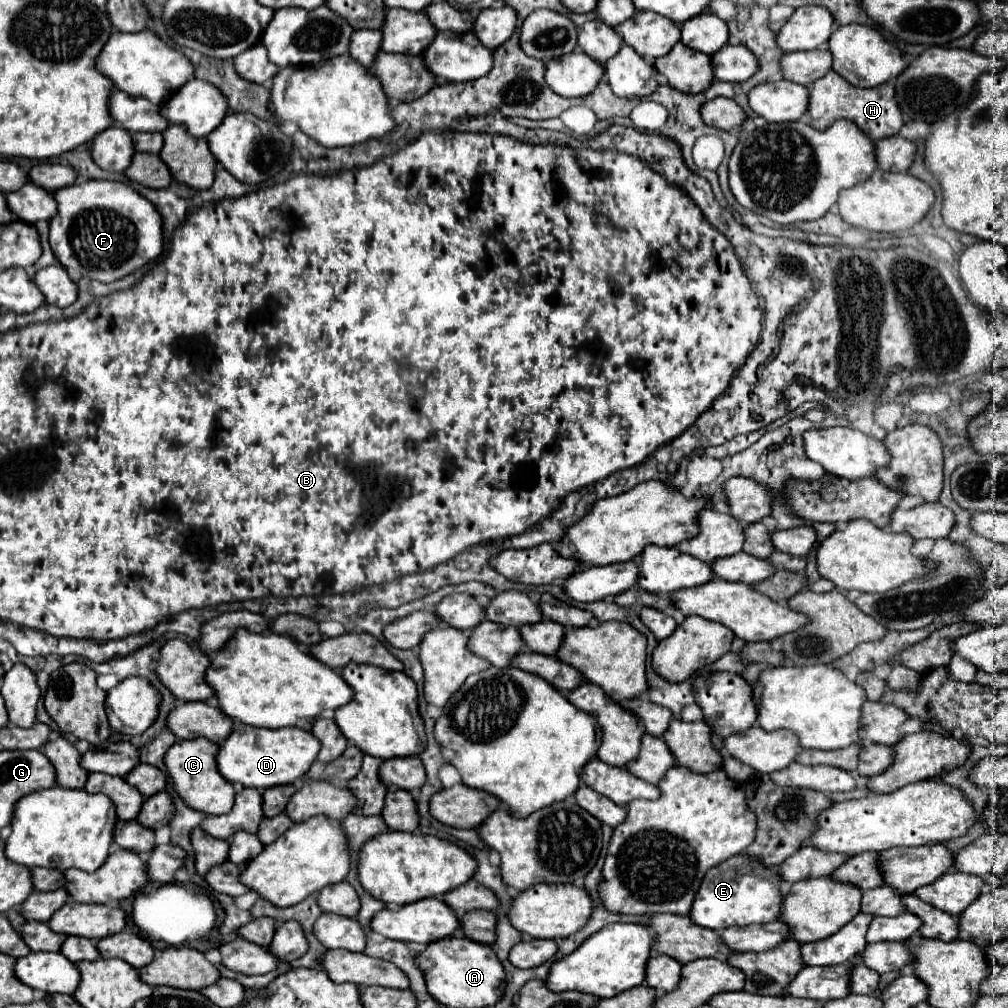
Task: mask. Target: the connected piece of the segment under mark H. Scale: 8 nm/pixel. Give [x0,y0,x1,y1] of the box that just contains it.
[807,71,903,143]

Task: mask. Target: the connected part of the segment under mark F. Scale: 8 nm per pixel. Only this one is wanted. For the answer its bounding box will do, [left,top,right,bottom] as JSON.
[49,181,163,283]

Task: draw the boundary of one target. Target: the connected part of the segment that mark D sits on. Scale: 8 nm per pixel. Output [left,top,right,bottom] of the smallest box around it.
[217,723,321,789]

